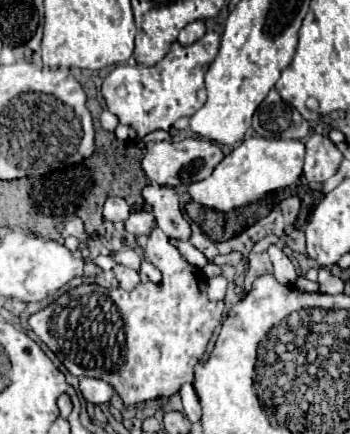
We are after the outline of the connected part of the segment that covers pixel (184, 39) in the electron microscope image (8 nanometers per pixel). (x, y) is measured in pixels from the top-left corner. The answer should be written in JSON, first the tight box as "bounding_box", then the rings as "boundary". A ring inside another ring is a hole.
{"bounding_box":[178,21,206,47],"boundary":[[[204,21],[188,23],[188,25],[180,31],[180,35],[178,35],[178,43],[180,43],[182,47],[188,47],[188,45],[192,45],[194,41],[198,41],[204,33],[206,33],[206,25],[204,25]]]}

